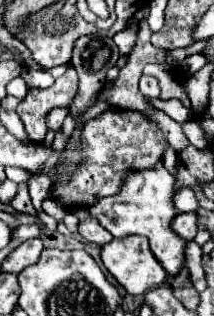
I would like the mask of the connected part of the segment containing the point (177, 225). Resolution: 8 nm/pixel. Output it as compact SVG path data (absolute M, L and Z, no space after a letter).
M180 213L174 219L172 227L180 237L184 237L186 241L192 241L198 233L198 215L196 213Z

